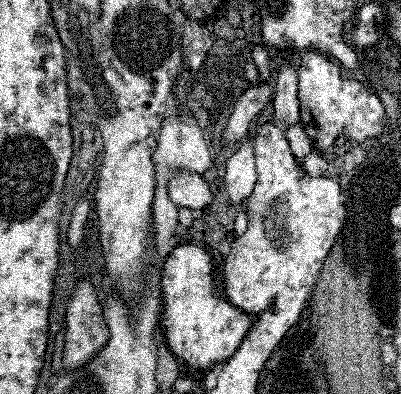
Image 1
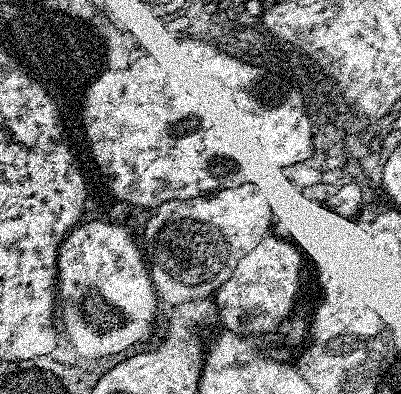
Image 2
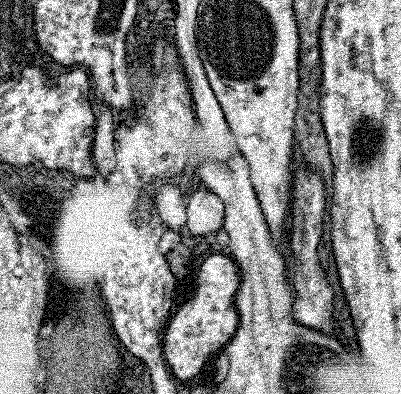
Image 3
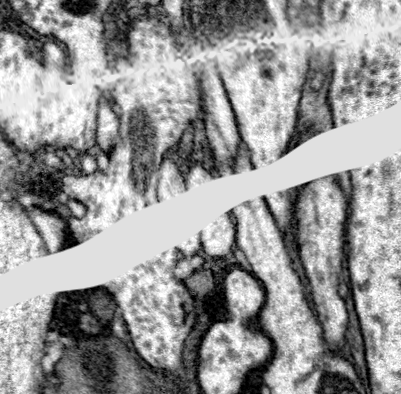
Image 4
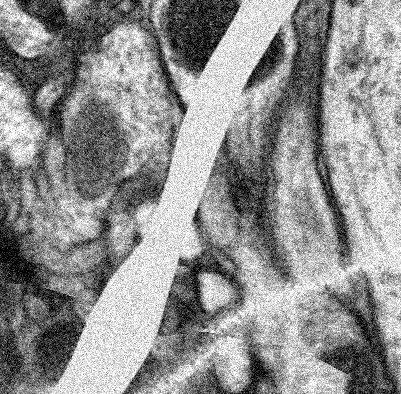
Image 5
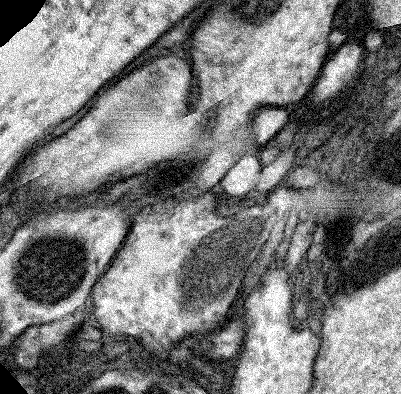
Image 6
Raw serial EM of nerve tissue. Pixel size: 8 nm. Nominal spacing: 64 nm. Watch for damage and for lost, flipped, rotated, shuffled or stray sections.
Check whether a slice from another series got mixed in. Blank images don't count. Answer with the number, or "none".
2

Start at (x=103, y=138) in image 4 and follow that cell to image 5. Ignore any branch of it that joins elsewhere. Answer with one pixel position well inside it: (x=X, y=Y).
(x=55, y=152)

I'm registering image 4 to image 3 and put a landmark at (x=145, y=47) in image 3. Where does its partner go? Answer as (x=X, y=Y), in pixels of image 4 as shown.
(x=129, y=31)

